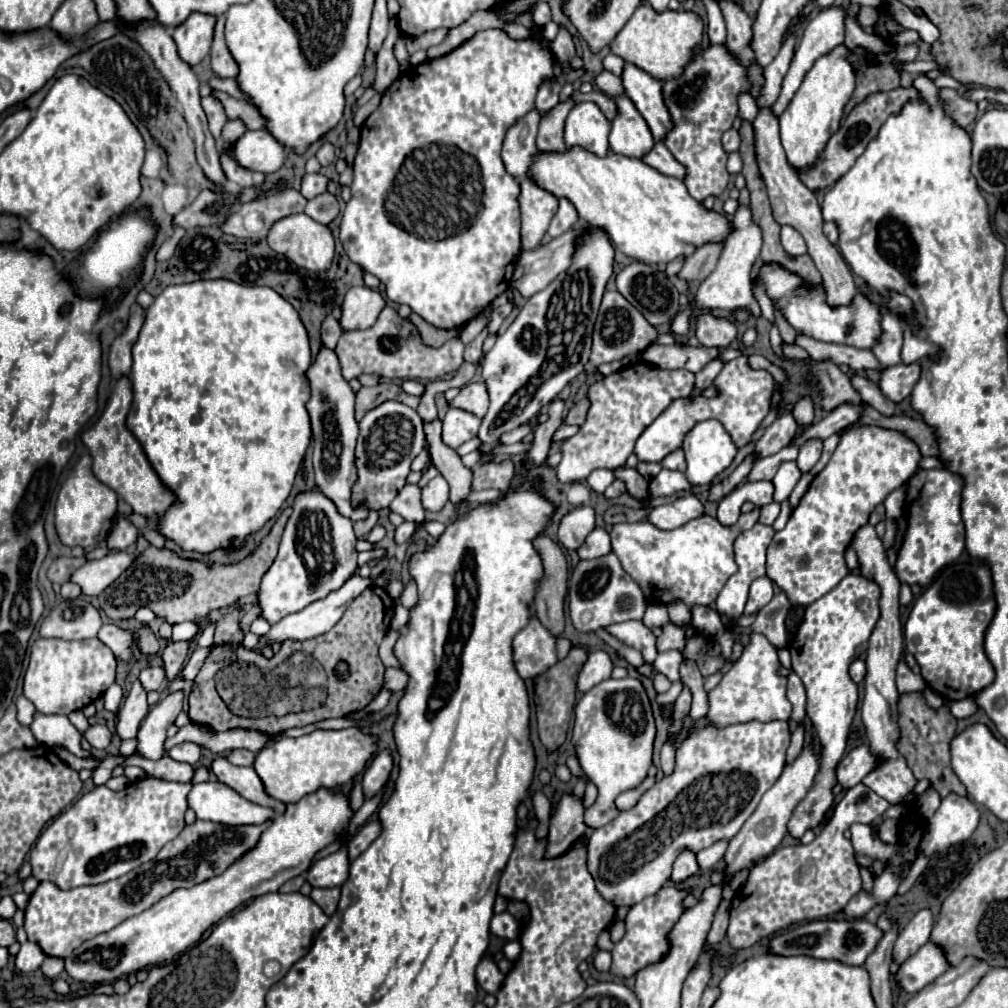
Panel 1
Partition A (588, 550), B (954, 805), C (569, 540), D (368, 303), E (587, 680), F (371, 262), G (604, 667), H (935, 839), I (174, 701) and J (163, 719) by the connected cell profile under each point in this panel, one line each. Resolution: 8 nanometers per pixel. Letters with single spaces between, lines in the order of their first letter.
A
B H
C
D
E G
F
I J

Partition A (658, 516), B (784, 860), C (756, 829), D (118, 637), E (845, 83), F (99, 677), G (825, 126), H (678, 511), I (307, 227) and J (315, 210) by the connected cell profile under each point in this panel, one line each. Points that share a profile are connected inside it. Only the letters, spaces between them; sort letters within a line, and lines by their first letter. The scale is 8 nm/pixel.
A H
B
C
D
E G
F
I
J

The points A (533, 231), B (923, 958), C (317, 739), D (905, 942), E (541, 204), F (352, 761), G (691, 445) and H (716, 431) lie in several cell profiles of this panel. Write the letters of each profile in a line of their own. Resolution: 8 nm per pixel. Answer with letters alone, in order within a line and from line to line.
A E
B
C F
D
G H

